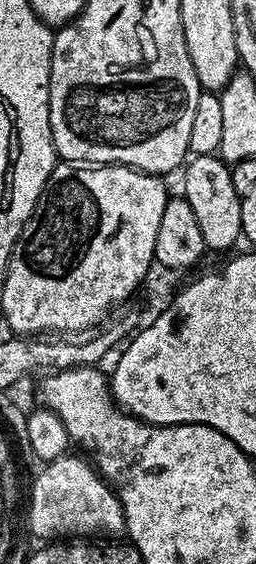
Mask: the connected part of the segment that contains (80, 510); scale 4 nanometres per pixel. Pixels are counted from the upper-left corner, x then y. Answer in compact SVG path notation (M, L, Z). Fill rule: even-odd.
M67 455L45 464L32 485L30 529L34 536L44 539L42 541L124 531L124 507L116 492L85 458L78 457Z

